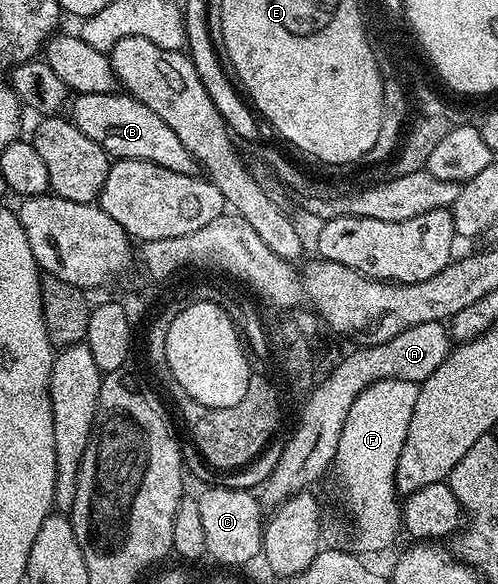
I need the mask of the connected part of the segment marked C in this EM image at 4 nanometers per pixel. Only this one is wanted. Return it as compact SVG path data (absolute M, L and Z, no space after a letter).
M207 486L197 496L202 529L205 530L206 555L219 564L247 564L263 550L265 509L254 491Z

